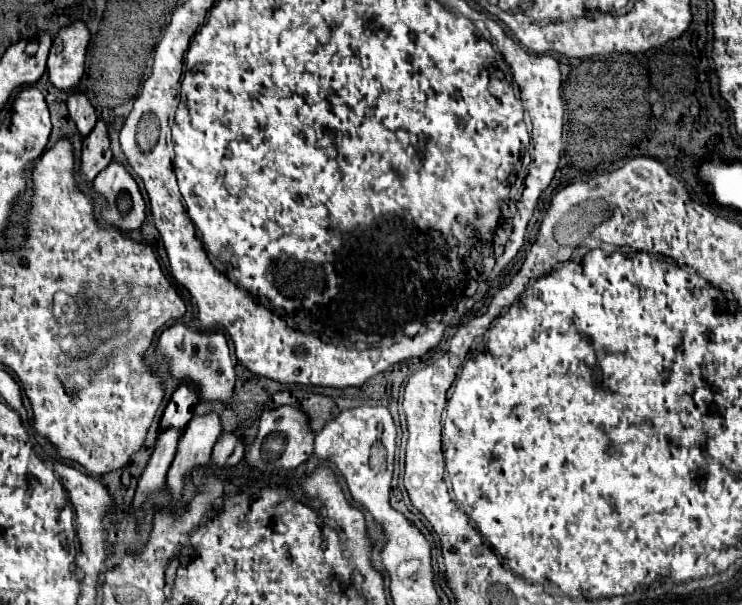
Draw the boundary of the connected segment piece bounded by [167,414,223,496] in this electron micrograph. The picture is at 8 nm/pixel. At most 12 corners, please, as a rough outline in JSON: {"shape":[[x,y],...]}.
{"shape":[[219,414],[195,416],[183,430],[167,472],[173,496],[183,476],[207,464],[223,432]]}

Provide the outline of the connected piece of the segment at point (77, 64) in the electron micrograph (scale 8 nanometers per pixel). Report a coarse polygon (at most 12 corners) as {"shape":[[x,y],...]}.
{"shape":[[81,20],[57,32],[47,60],[51,82],[73,90],[91,32]]}

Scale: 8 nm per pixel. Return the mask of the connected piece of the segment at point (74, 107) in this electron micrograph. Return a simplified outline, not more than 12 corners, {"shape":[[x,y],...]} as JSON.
{"shape":[[83,92],[67,98],[69,116],[81,136],[87,136],[97,122],[95,108]]}

